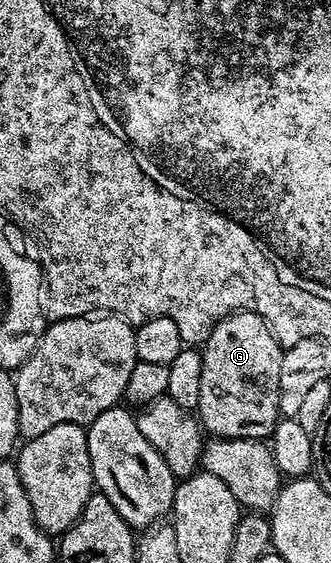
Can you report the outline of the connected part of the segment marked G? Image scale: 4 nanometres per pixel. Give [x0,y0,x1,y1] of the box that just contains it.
[196,310,284,439]

